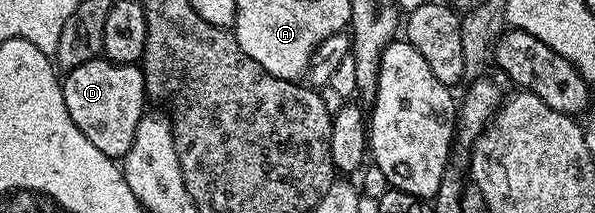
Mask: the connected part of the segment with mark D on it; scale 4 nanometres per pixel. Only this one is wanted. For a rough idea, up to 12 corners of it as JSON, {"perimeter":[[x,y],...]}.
{"perimeter":[[105,56],[61,78],[88,143],[125,158],[147,108],[137,64]]}

